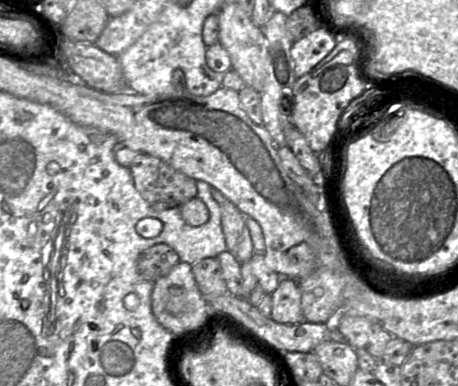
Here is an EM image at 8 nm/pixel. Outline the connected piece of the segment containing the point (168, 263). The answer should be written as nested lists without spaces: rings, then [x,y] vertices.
[[[165,243],[156,244],[144,251],[137,261],[137,272],[153,283],[166,276],[180,262],[176,251]]]

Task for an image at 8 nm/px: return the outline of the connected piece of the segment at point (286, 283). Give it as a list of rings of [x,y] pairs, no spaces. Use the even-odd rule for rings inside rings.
[[[282,277],[271,296],[271,319],[281,324],[296,324],[304,321],[301,310],[301,292],[297,281]]]

